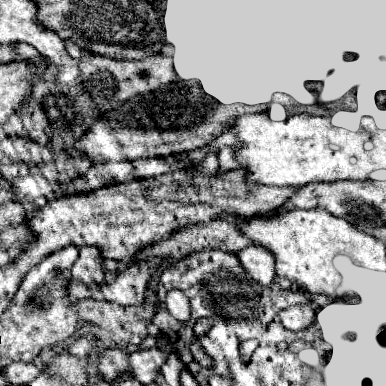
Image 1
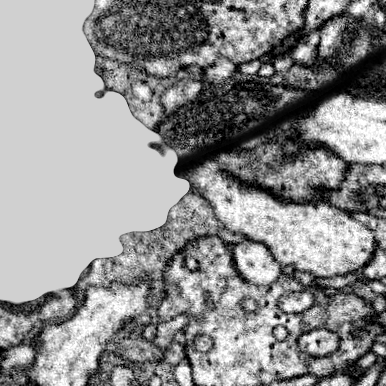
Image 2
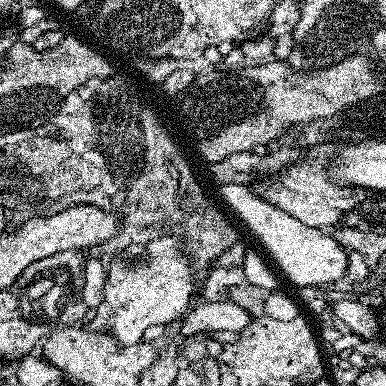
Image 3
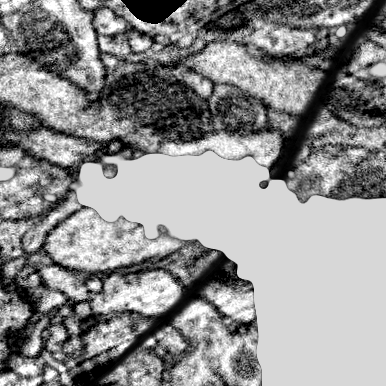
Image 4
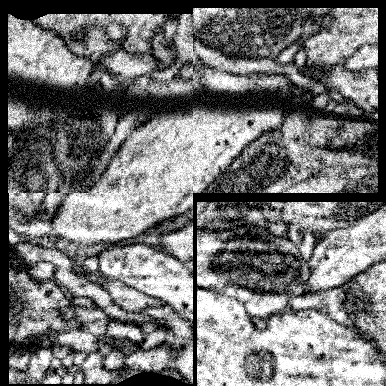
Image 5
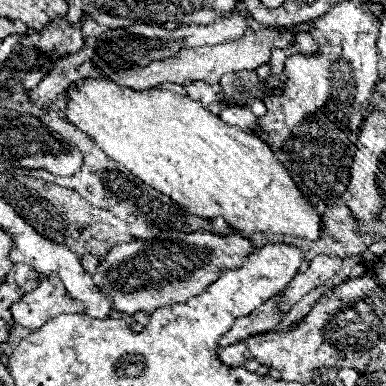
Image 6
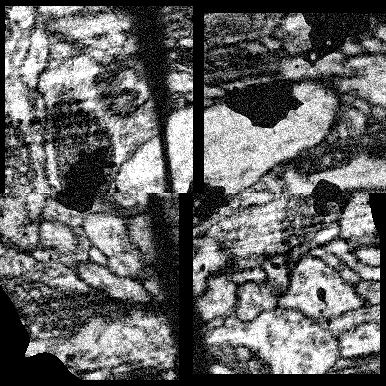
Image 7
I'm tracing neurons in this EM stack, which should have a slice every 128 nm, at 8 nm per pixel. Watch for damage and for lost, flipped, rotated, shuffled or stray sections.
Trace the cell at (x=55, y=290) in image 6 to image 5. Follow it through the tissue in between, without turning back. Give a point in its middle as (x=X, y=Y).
(x=331, y=303)

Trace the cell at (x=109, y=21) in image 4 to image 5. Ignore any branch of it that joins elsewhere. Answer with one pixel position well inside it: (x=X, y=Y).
(x=116, y=62)

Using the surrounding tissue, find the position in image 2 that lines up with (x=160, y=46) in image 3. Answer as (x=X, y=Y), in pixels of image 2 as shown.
(x=185, y=48)

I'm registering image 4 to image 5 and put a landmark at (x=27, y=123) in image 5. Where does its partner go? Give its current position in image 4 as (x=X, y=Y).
(x=23, y=147)

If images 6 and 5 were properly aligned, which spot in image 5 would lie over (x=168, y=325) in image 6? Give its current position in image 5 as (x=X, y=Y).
(x=223, y=317)

